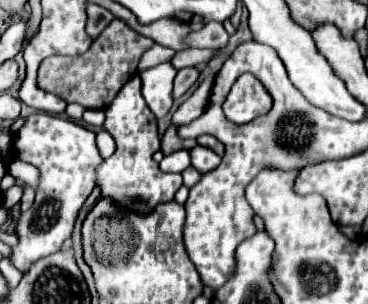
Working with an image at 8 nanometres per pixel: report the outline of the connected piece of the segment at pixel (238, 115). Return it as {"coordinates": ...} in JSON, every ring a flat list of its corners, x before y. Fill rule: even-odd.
{"coordinates":[[242,74,226,96,222,110,230,122,246,124,272,110,272,96,256,76]]}

